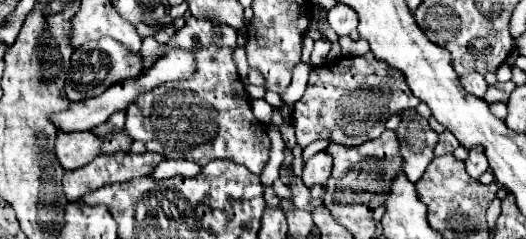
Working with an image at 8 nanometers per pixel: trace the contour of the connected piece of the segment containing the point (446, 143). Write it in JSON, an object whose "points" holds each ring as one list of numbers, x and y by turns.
{"points":[[444,130,444,132,440,134,440,142,438,142,438,146,436,146,434,154,436,154,436,156,452,154,452,152,454,152,458,146,460,146,460,142,454,138,454,134,450,134,448,130]]}

